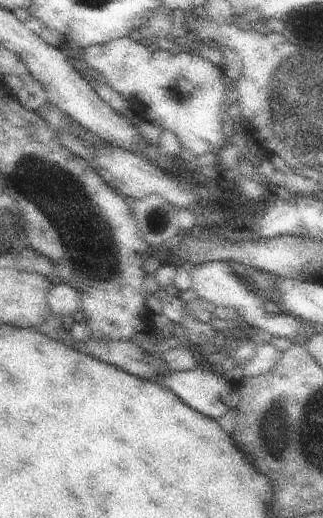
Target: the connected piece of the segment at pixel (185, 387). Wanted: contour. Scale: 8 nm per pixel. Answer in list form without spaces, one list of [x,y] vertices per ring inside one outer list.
[[[165,367],[155,383],[171,389],[185,405],[215,421],[235,405],[231,381],[209,371],[175,371]]]

